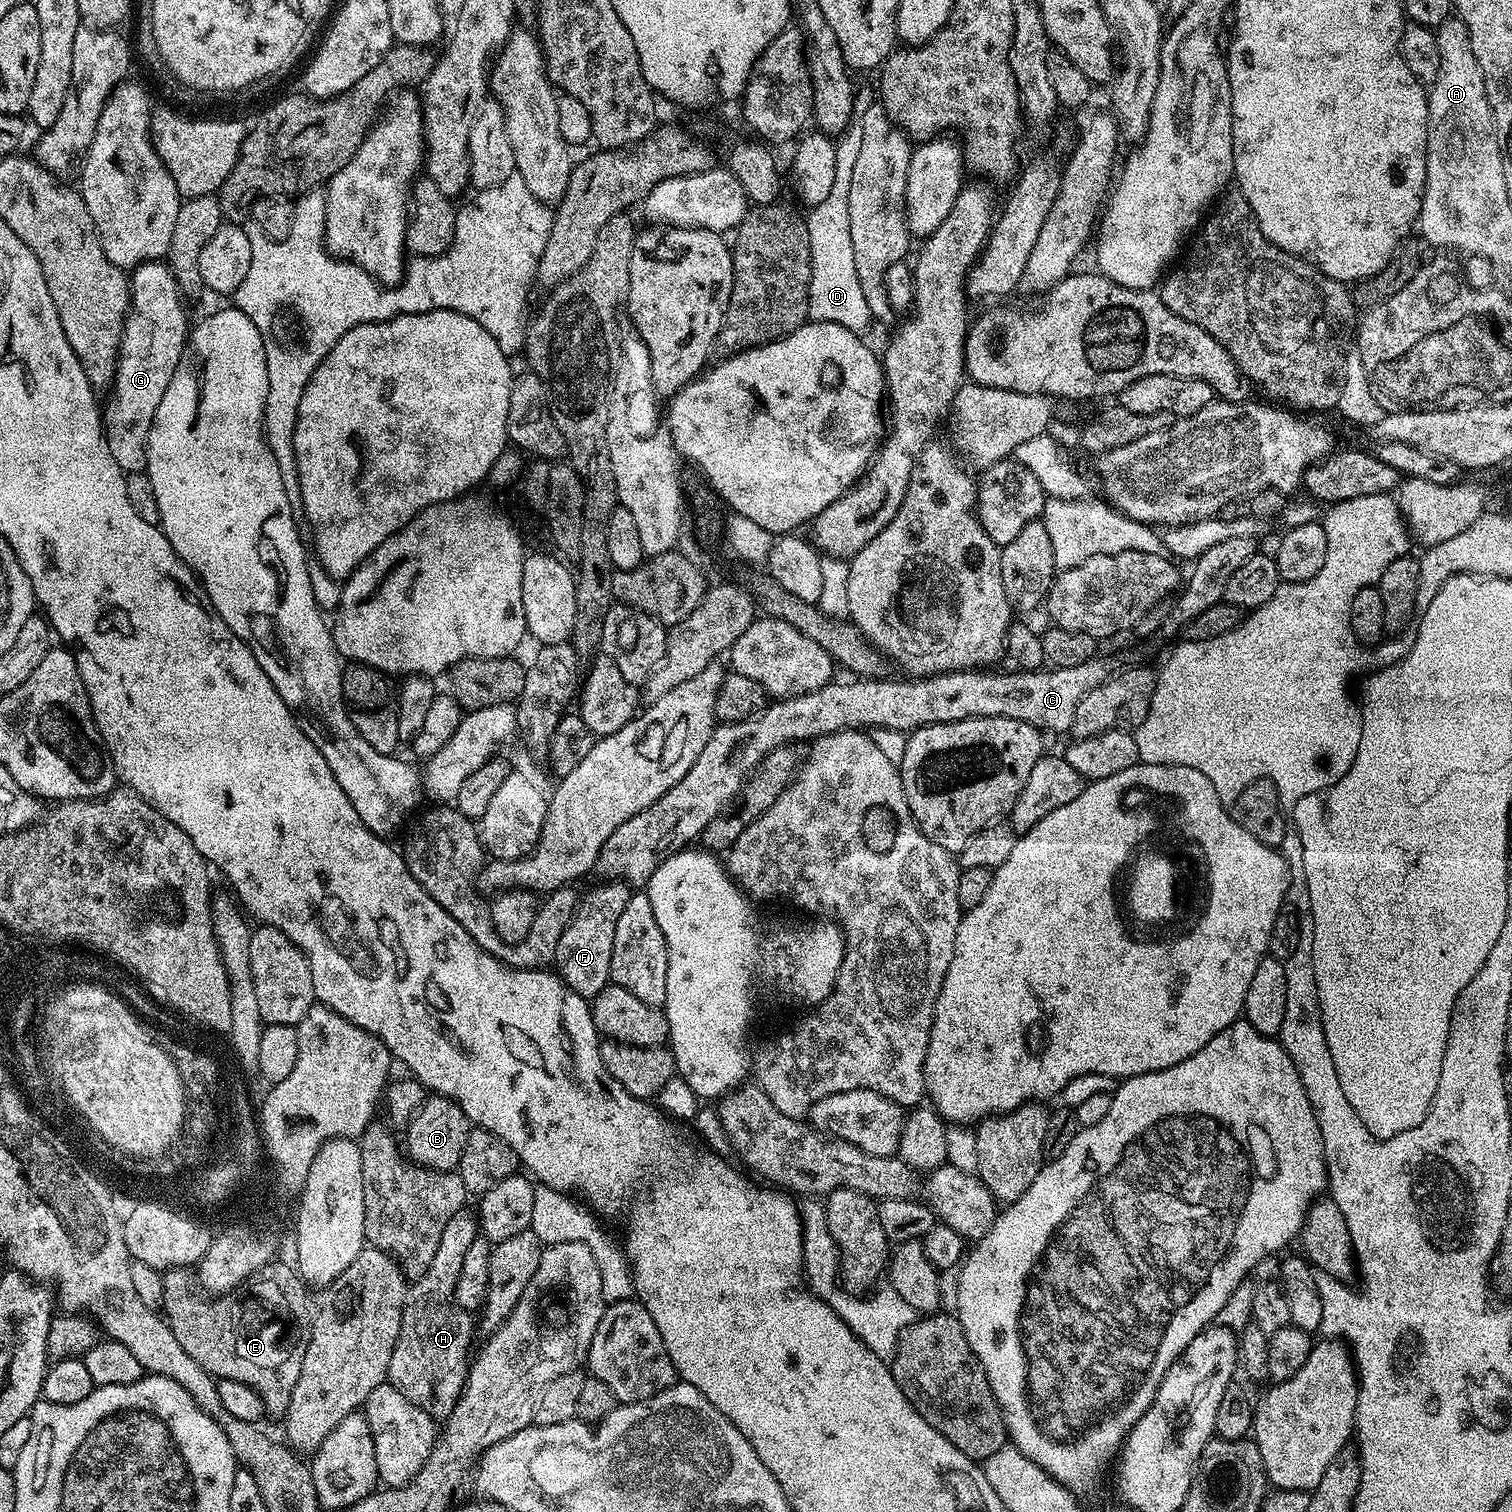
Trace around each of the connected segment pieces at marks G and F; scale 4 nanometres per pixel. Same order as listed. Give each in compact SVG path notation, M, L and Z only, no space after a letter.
M164 262L139 264L130 272L132 302L128 316L124 319L124 333L120 339L120 358L116 361L116 379L110 385L112 397L102 408L104 437L110 446L110 454L114 454L114 462L124 473L143 472L148 466L148 435L154 422L154 414L158 414L158 402L162 402L162 394L166 394L166 386L170 386L170 378L174 378L174 370L180 367L180 359L184 353L184 345L188 343L190 323L188 312L184 309L184 300L180 283L177 282L171 267Z
M600 882L597 888L589 890L579 901L576 915L566 926L562 942L554 961L555 971L564 982L565 988L574 990L574 994L591 998L608 987L610 983L610 954L614 954L614 930L622 910L630 895L629 885L623 882Z

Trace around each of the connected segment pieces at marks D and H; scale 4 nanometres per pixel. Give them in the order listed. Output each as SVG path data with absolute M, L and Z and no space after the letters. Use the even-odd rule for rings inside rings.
M853 122L836 144L837 165L834 166L834 184L830 187L830 194L806 216L812 251L812 281L808 287L809 317L813 321L846 326L846 330L857 334L864 334L874 324L870 306L866 306L866 294L862 294L858 266L854 266L854 242L850 242L850 177L854 175L854 162L861 146L862 130L859 123Z
M461 1210L453 1214L450 1222L446 1222L446 1230L442 1230L444 1247L449 1247L449 1252L440 1252L440 1256L434 1254L434 1262L430 1262L430 1270L422 1274L422 1278L411 1281L408 1285L406 1302L402 1306L402 1339L394 1342L394 1354L390 1354L390 1366L388 1367L387 1379L397 1386L404 1397L411 1400L413 1404L424 1409L433 1420L437 1422L447 1421L452 1415L456 1403L468 1381L468 1370L470 1367L470 1355L468 1351L472 1348L472 1316L471 1311L465 1310L456 1303L456 1283L458 1274L462 1270L462 1258L464 1248L470 1248L470 1242L478 1235L478 1216L475 1211L467 1212Z

